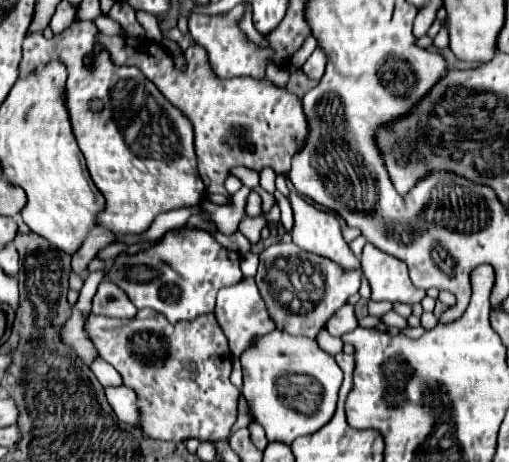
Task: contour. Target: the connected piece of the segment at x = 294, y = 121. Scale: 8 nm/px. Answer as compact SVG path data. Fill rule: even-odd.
M100 36L100 50L102 46L112 54L112 60L116 64L128 64L128 66L138 66L146 78L150 78L158 90L176 106L184 112L184 116L192 122L194 126L194 136L196 136L196 156L198 156L198 170L200 176L206 184L206 190L210 194L224 194L224 180L230 174L234 166L246 166L256 172L262 168L270 166L278 174L286 174L290 170L290 158L294 152L298 152L306 140L306 118L302 112L300 100L282 88L276 88L272 82L266 80L254 80L254 78L230 78L222 80L218 78L210 64L208 64L208 54L202 46L194 44L184 50L186 58L186 68L178 70L174 64L172 54L162 48L160 44L150 42L148 38L134 38L134 36Z

